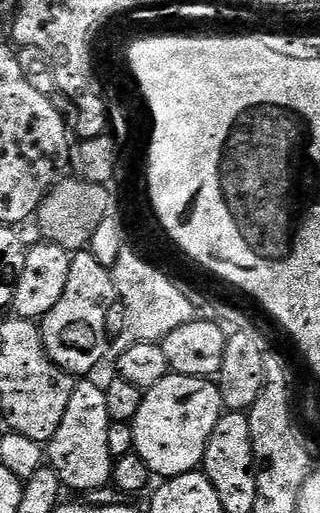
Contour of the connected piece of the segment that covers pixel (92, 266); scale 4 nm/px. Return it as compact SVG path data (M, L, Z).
M90 250L75 253L70 262L70 278L66 278L66 291L62 298L58 298L58 306L54 306L54 310L50 310L38 324L44 353L73 378L92 374L100 363L105 363L108 355L108 311L117 300L109 268L102 266Z

